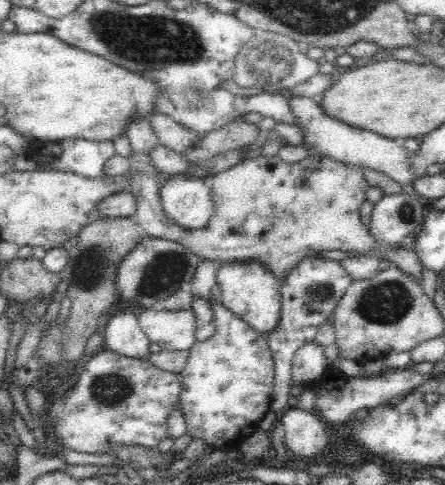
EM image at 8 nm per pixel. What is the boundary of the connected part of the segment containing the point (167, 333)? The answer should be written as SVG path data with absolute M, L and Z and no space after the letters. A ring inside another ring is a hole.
M141 308L137 312L137 319L150 342L156 342L163 350L189 350L197 341L195 315L190 309L171 311Z

